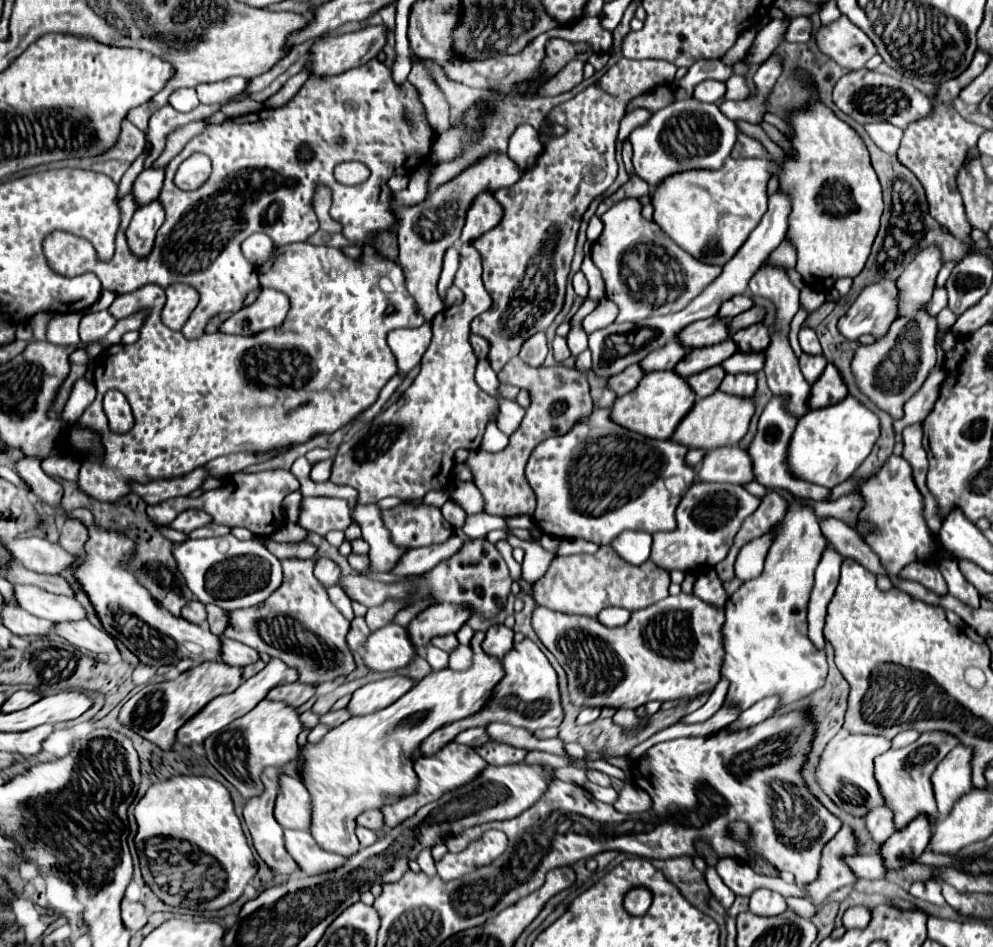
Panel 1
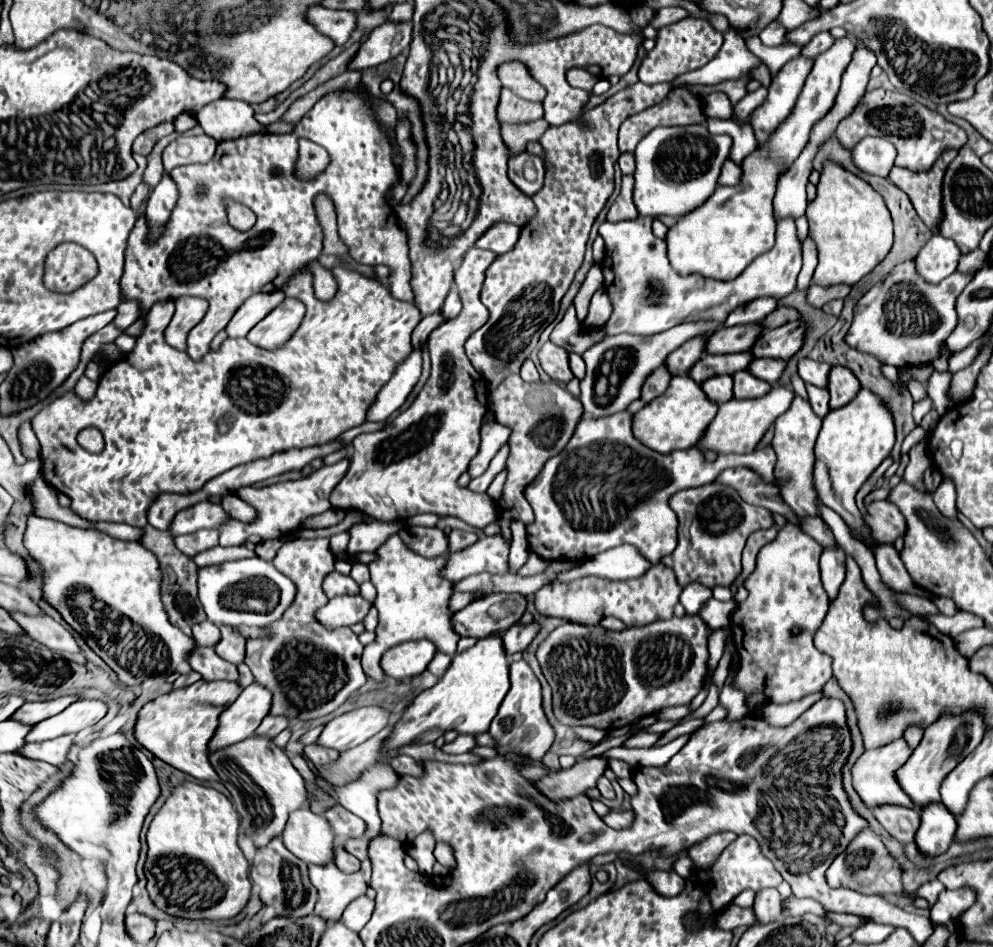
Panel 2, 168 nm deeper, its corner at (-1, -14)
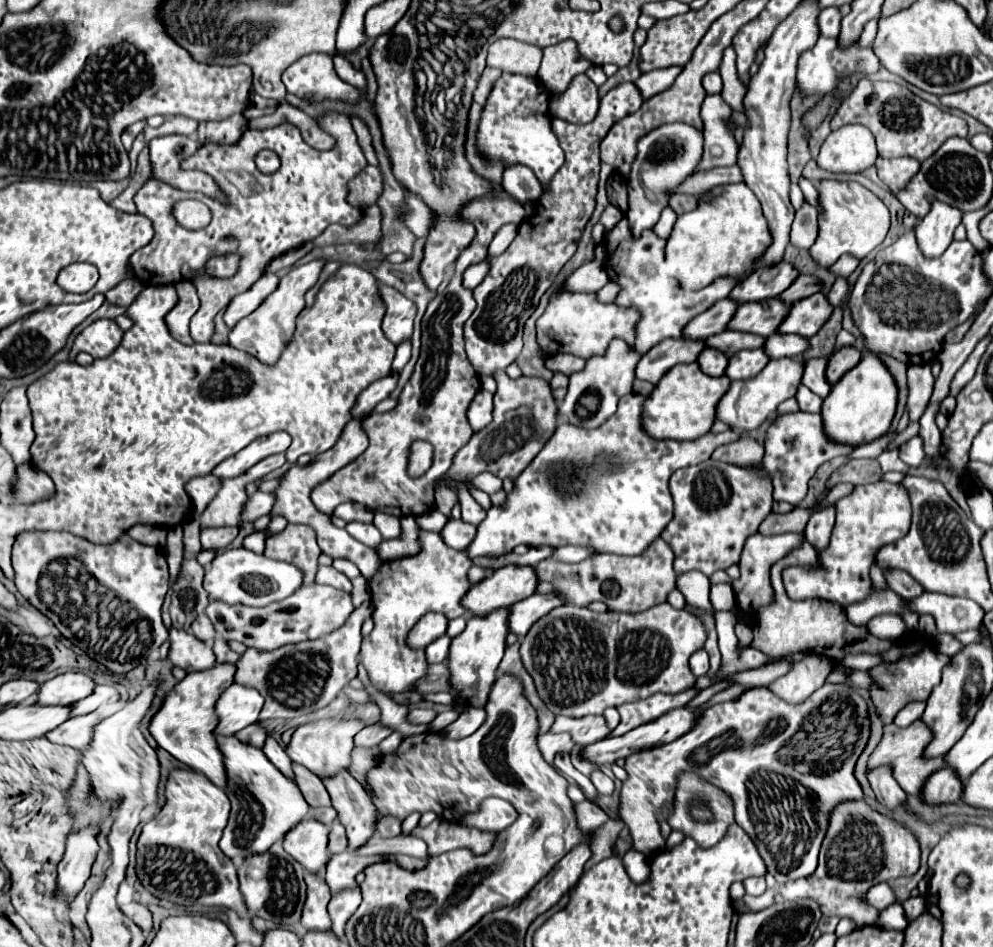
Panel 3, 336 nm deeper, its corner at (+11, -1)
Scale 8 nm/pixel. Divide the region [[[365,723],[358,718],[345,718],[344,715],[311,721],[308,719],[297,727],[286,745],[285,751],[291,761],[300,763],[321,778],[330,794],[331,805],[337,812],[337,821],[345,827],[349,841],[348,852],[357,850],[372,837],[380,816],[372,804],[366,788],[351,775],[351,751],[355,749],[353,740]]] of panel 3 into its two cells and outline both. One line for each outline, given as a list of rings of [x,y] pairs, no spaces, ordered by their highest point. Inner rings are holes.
[[[344,715],[316,721],[308,719],[294,730],[285,751],[291,761],[304,765],[319,778],[333,777],[338,771],[351,767],[351,751],[355,749],[354,736],[364,726],[361,719],[345,718]]]
[[[349,768],[333,777],[321,777],[330,794],[331,805],[337,812],[337,821],[345,827],[349,841],[348,852],[357,850],[372,837],[380,816],[372,804],[366,788],[351,775]]]

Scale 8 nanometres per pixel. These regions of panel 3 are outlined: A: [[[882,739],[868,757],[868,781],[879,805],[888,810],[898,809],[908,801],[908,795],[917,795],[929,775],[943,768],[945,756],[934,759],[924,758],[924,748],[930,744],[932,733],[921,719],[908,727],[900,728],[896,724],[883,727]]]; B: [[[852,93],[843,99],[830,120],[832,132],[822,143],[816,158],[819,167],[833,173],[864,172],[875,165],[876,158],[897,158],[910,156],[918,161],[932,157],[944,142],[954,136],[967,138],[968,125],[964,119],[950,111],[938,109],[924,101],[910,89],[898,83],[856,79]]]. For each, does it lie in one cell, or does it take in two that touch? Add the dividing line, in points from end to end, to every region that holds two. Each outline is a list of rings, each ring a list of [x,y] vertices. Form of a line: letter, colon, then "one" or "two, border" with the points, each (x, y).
A: two, border (868, 772), (875, 767), (886, 764), (897, 784), (908, 794)
B: two, border (832, 131), (848, 123), (864, 125), (876, 139), (876, 151), (879, 155)

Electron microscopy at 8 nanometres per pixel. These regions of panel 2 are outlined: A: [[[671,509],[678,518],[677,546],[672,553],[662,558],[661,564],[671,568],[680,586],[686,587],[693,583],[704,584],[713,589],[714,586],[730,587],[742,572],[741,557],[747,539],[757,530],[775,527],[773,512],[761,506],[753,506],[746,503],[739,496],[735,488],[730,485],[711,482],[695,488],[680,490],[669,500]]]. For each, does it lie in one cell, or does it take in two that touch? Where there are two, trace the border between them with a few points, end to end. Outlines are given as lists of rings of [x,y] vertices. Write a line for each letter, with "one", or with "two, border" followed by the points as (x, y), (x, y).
A: one

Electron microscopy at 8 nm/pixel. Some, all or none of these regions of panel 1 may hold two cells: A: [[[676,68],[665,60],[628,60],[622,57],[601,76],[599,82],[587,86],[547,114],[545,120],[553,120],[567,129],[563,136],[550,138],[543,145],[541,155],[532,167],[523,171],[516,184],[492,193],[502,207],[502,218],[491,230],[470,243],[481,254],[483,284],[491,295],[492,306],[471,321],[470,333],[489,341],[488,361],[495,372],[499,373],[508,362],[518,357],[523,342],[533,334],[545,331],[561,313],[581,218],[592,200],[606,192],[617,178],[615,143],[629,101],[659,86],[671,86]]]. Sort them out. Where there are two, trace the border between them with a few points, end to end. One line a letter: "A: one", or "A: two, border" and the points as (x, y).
A: one

